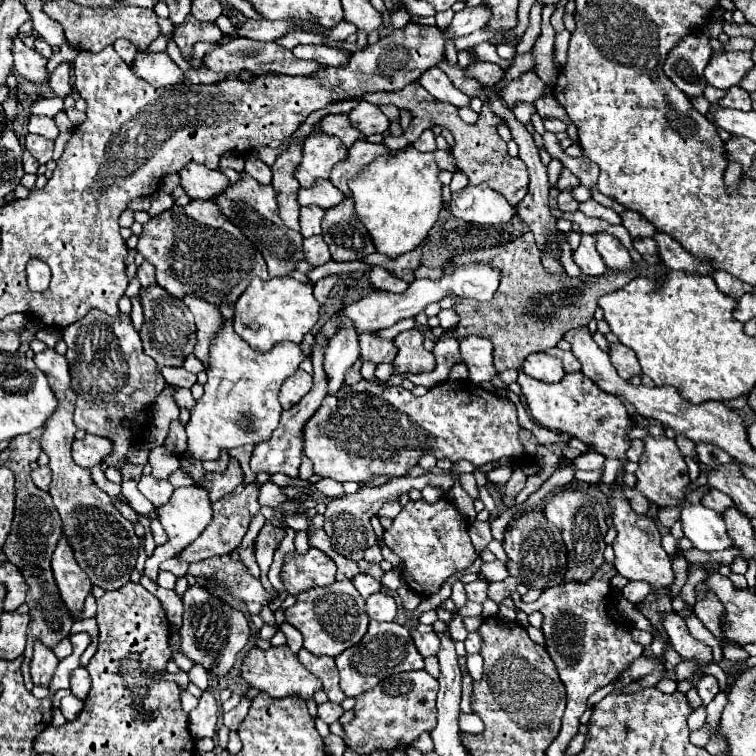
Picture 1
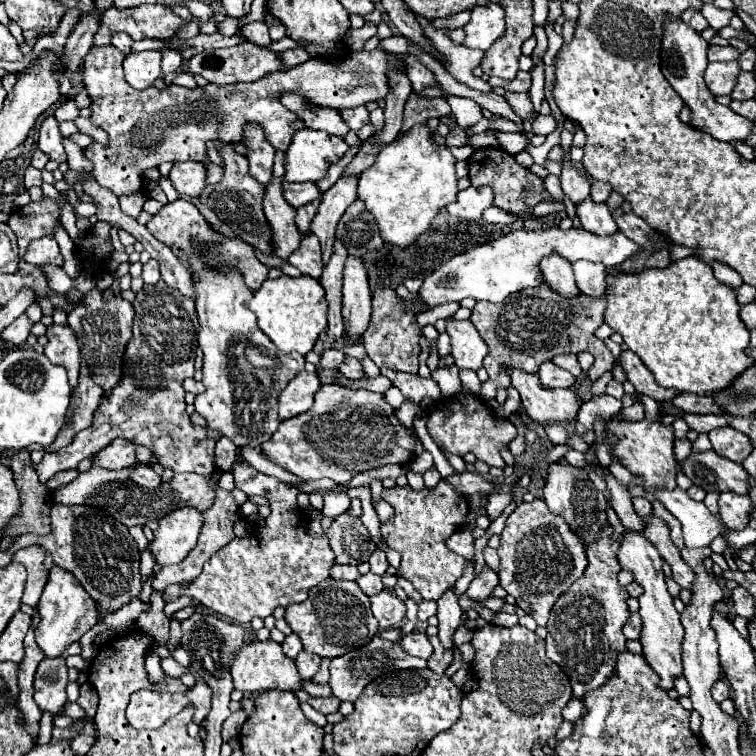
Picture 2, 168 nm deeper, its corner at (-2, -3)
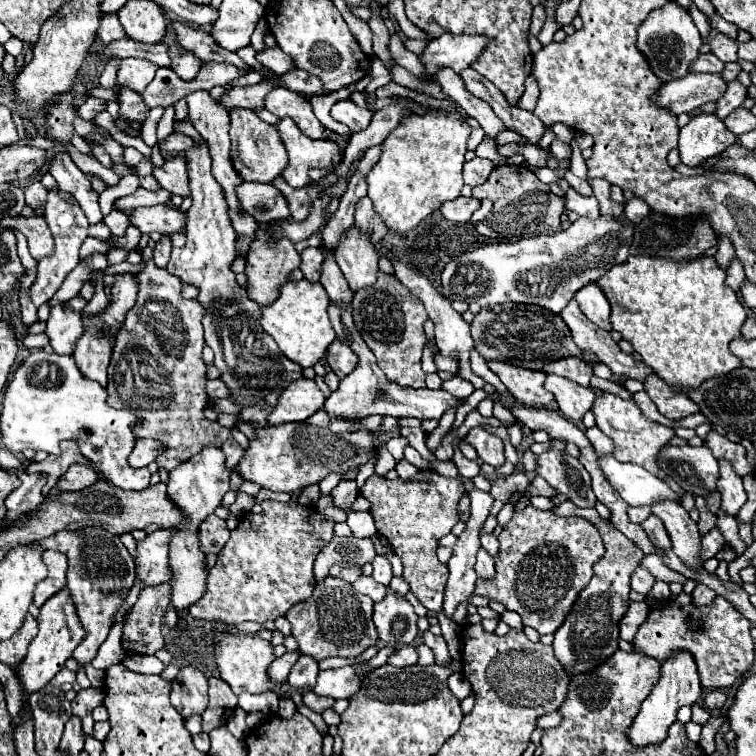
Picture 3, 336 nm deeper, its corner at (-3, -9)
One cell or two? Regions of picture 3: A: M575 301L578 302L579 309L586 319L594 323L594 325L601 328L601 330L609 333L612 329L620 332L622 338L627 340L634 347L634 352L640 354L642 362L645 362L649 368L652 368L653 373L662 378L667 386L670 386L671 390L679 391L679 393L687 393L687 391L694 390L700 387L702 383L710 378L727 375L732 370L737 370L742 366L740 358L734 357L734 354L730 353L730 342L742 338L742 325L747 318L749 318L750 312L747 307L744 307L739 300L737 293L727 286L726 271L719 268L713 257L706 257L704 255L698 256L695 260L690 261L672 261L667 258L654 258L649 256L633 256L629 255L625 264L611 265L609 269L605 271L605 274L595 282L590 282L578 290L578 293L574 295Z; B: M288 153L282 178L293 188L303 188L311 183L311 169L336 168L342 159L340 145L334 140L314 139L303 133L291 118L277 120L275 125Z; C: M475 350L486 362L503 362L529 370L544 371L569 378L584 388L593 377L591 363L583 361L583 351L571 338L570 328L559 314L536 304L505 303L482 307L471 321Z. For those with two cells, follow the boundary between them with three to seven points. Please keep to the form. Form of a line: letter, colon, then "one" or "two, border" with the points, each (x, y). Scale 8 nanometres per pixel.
A: two, border (597, 280), (610, 306), (608, 318), (612, 328)
B: one
C: two, border (582, 357), (564, 356), (546, 364), (542, 368), (543, 370)

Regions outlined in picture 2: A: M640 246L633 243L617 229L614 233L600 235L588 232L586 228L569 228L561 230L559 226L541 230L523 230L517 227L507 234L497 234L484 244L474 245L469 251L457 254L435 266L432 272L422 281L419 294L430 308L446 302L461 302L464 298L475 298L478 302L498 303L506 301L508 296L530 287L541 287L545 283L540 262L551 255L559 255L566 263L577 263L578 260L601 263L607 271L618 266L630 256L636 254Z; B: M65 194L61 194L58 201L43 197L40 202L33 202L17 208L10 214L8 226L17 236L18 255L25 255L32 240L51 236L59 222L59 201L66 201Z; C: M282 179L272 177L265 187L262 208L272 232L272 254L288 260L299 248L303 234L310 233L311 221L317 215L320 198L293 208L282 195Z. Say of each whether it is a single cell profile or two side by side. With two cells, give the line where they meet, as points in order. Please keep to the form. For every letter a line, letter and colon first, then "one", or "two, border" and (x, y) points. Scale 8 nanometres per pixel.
A: one
B: one
C: two, border (296, 208), (294, 224), (302, 234)

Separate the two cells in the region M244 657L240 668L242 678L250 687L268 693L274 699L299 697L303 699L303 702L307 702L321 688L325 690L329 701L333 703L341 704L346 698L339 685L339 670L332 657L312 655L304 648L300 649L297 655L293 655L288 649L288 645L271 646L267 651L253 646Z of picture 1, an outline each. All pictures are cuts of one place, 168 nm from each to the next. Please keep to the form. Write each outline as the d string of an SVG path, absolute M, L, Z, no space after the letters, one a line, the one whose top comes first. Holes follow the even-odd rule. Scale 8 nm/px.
M281 645L281 647L271 646L267 651L253 646L244 657L240 668L242 678L250 687L268 693L274 699L299 697L303 699L303 702L307 702L322 688L321 681L300 663L297 655L293 655L288 649L288 645Z
M302 648L297 652L297 659L321 681L322 689L328 695L329 701L341 704L345 700L346 695L339 685L340 675L334 658L312 655L307 649Z

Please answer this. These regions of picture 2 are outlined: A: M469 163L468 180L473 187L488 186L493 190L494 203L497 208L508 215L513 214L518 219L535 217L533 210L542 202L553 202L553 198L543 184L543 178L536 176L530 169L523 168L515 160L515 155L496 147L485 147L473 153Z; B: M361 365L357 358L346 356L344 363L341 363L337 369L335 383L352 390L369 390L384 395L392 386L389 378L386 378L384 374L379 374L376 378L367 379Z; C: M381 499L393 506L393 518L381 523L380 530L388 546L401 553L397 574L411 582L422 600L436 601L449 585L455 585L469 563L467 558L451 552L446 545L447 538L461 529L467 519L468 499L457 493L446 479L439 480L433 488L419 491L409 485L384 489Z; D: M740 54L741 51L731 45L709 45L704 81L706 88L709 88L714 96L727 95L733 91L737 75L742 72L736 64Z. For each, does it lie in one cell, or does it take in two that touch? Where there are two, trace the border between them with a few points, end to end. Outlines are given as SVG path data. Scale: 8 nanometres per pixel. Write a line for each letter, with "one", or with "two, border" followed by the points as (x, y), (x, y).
A: one
B: two, border (338, 373), (343, 373), (350, 379), (365, 378)
C: one
D: two, border (735, 61), (711, 61), (708, 63)

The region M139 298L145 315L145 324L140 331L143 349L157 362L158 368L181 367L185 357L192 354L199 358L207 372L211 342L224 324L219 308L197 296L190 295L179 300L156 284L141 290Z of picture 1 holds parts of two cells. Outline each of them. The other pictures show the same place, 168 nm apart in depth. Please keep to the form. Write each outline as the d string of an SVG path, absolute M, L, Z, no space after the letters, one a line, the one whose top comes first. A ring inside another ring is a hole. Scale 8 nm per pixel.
M152 284L147 290L141 290L139 298L145 315L145 324L140 331L145 353L157 362L158 368L181 367L185 357L193 353L196 343L193 313L183 300L173 297L166 289L159 288L156 284Z
M186 296L183 298L183 303L193 313L196 325L196 343L192 355L199 358L207 372L211 342L224 324L223 315L216 305L208 304L197 296Z

